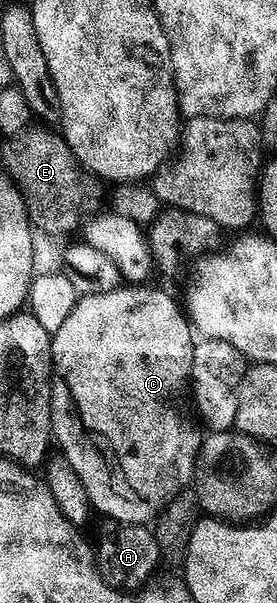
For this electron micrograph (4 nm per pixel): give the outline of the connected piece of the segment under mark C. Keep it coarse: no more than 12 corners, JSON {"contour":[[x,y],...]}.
{"contour":[[152,285],[81,295],[51,332],[52,405],[128,435],[155,520],[191,484],[187,316]]}

